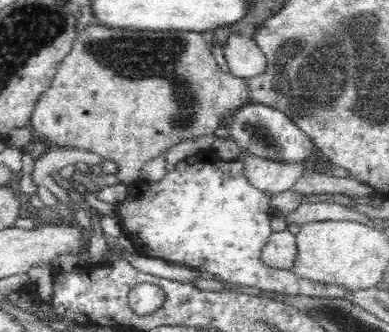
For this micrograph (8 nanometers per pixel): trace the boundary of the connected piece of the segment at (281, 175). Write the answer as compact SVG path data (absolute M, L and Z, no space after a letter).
M246 156L242 159L244 177L256 186L256 189L278 195L292 186L302 177L302 165L283 165L283 162L267 161L264 158Z

